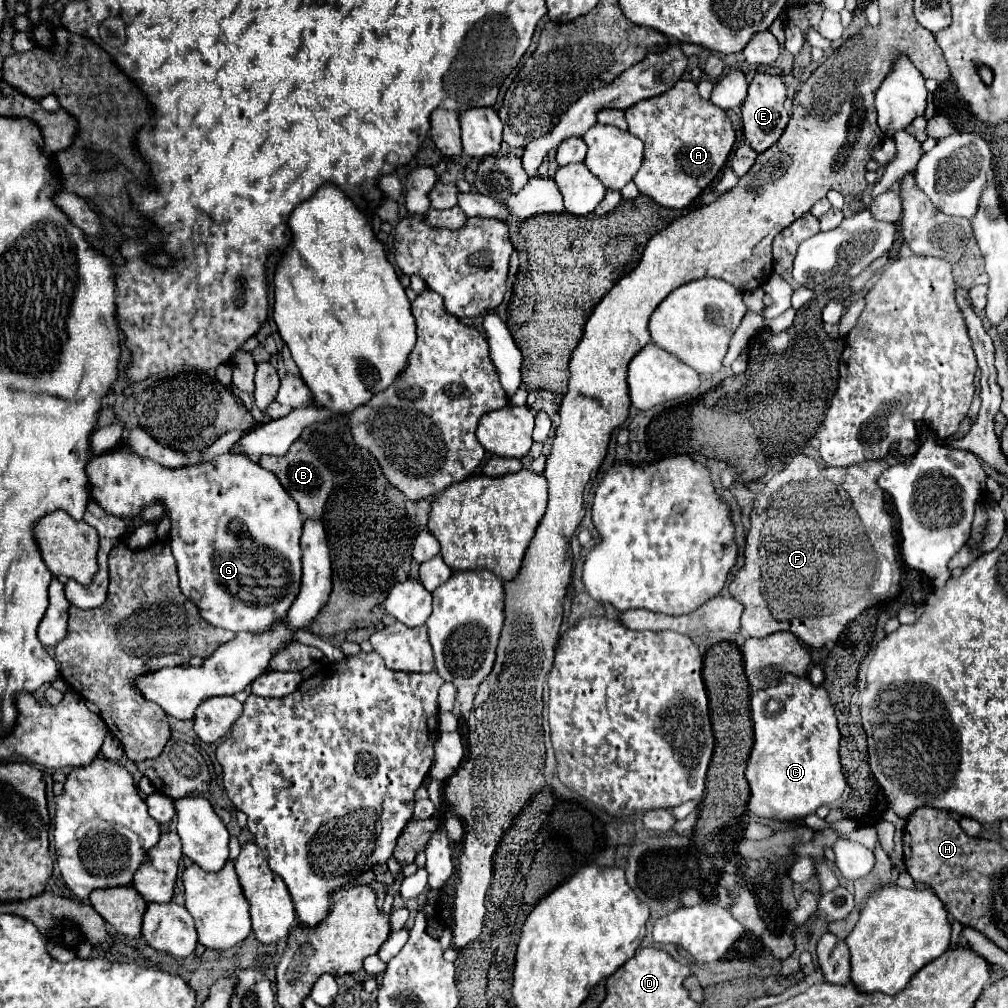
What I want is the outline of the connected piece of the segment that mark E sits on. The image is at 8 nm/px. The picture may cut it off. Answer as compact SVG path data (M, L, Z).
M757 74L751 84L749 84L749 94L741 106L741 116L743 116L743 136L745 142L757 152L765 152L769 146L773 146L779 136L783 134L783 128L787 126L789 114L785 110L785 98L787 98L787 88L781 82L779 76L769 76L769 74Z

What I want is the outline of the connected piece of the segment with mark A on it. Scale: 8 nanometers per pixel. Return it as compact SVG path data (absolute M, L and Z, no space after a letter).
M681 80L665 94L627 108L625 118L629 132L645 142L645 158L633 182L641 194L665 208L685 208L711 186L735 144L727 112L711 100L703 100L691 80Z

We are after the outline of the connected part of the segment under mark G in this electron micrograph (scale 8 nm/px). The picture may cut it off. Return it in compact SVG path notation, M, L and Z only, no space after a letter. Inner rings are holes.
M121 446L117 450L93 456L91 462L87 464L87 478L91 484L91 500L95 500L107 514L123 518L125 522L129 522L127 526L131 526L135 520L139 520L139 514L143 510L147 510L147 506L153 504L161 504L167 510L167 516L171 518L171 548L173 548L173 556L177 560L177 570L179 570L179 586L181 592L199 606L201 616L219 628L231 630L231 632L239 632L239 630L251 630L251 632L263 632L269 630L277 620L283 620L289 606L293 604L293 600L299 594L299 584L301 584L301 550L299 550L299 538L301 538L301 530L303 530L303 518L299 508L295 506L293 498L283 490L283 486L279 486L279 480L265 468L259 468L257 462L237 456L237 454L221 454L215 460L207 462L207 464L197 464L197 466L183 466L183 468L165 468L159 462L151 460L151 458L143 458L139 454L135 454L131 448Z

